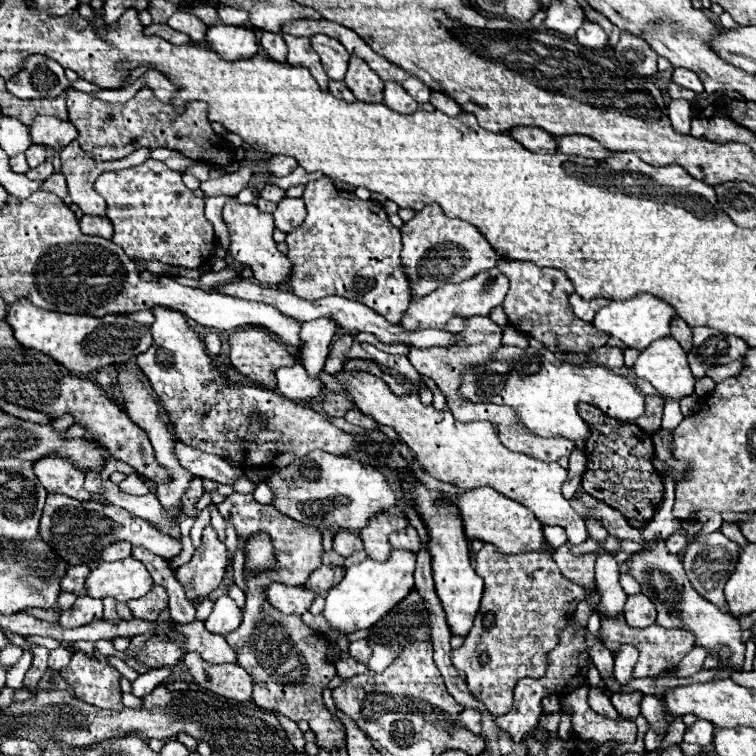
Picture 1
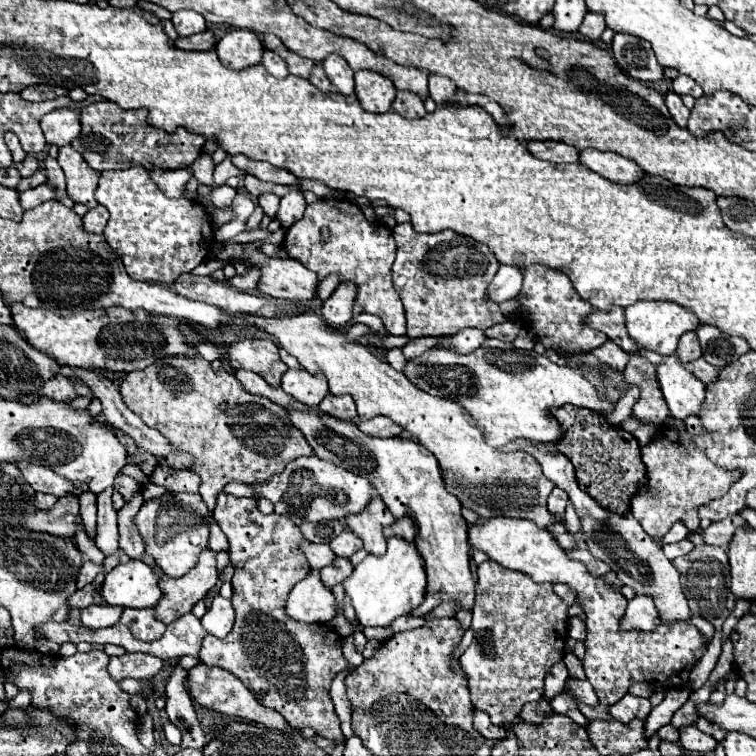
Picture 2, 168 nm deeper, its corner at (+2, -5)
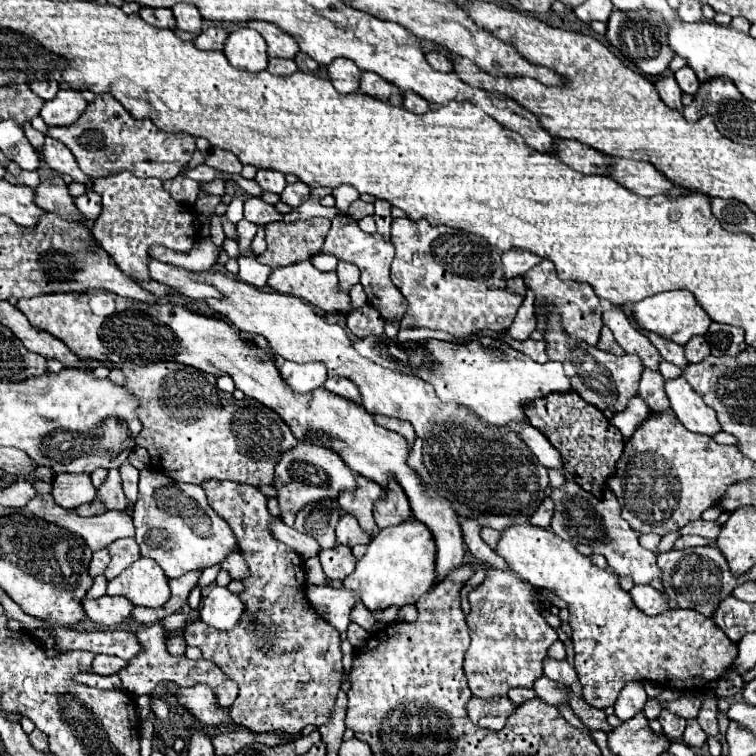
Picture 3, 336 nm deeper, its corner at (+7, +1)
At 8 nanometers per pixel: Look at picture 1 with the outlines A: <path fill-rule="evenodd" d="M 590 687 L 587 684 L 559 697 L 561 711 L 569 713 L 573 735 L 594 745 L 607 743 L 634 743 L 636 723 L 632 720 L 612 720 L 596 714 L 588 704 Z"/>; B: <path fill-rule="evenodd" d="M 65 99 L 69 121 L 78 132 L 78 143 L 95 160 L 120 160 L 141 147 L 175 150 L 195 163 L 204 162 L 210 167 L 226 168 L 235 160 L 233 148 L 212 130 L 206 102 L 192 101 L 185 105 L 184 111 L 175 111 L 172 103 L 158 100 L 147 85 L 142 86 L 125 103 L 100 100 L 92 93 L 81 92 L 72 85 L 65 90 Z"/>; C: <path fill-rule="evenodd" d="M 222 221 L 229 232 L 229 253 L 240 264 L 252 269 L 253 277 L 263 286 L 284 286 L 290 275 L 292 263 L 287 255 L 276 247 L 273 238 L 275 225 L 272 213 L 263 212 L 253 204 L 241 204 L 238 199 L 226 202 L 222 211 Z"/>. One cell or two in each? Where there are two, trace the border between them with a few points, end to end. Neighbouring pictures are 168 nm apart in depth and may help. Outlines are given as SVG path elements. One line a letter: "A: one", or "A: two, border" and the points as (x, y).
A: one
B: one
C: one

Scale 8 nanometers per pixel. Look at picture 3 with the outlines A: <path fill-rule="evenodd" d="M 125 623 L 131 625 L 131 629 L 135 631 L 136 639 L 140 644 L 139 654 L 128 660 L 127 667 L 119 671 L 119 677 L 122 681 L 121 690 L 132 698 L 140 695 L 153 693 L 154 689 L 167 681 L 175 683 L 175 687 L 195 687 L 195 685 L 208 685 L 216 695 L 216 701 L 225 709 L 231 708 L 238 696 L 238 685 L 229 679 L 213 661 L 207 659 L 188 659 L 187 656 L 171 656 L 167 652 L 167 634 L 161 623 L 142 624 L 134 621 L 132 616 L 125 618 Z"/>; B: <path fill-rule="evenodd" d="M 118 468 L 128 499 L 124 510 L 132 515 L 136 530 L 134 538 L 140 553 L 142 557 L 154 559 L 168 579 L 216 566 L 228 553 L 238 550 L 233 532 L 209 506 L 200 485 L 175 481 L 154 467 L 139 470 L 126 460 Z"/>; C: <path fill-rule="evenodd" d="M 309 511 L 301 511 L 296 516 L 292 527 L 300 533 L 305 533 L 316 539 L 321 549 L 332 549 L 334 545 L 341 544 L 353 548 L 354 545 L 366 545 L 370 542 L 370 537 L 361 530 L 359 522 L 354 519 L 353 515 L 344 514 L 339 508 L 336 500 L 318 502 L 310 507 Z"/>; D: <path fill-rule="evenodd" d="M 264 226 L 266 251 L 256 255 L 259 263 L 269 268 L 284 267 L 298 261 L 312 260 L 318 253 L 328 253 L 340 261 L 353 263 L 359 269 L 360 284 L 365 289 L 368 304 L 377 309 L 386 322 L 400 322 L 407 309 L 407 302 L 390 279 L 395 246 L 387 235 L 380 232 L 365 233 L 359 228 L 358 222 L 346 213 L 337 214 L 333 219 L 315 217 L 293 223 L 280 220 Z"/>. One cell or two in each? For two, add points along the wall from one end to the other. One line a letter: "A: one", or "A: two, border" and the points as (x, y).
A: one
B: two, border (140, 470), (138, 474), (137, 497), (132, 508), (132, 514)
C: two, border (343, 513), (335, 526), (336, 543)
D: two, border (330, 219), (331, 225), (320, 248), (320, 252)

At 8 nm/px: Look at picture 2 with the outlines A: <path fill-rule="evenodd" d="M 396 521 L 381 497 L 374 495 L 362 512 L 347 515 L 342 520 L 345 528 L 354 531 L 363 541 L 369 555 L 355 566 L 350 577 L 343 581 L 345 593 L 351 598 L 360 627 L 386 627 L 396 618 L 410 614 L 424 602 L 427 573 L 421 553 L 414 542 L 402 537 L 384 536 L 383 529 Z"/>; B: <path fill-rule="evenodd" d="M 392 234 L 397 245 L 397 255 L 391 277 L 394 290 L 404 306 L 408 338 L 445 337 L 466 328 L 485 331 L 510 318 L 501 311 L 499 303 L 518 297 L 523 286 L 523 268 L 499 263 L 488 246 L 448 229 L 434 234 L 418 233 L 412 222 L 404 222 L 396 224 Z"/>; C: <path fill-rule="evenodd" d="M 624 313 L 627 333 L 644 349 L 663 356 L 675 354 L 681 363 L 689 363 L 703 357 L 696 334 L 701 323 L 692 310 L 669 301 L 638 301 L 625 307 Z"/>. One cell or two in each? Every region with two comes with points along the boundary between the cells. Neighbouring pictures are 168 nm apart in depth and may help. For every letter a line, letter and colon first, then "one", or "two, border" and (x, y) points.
A: two, border (387, 538), (384, 552), (379, 555), (369, 554)
B: two, border (500, 263), (486, 289), (486, 295), (498, 304)
C: two, border (695, 332), (686, 332), (680, 338), (675, 353)

